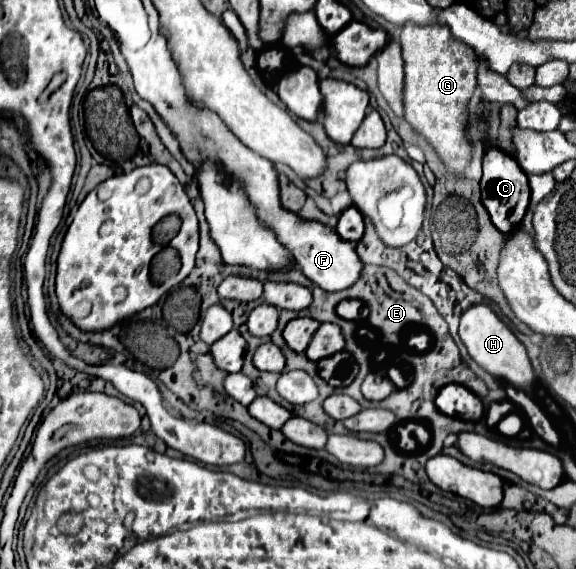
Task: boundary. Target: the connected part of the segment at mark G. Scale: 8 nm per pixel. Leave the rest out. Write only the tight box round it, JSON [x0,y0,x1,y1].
[400,22,476,174]

